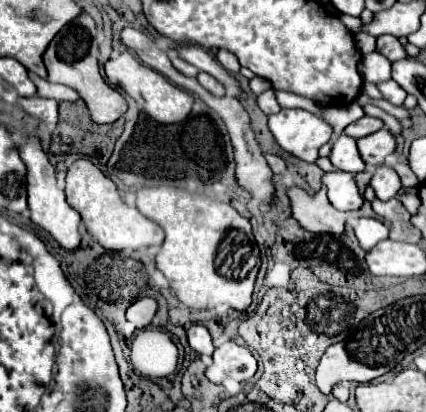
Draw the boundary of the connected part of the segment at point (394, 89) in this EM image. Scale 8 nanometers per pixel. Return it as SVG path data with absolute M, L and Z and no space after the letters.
M387 80L387 82L379 84L377 88L381 90L383 100L387 100L387 102L391 102L391 104L395 104L395 106L401 106L403 100L405 100L405 96L407 96L407 92L405 92L395 80Z

